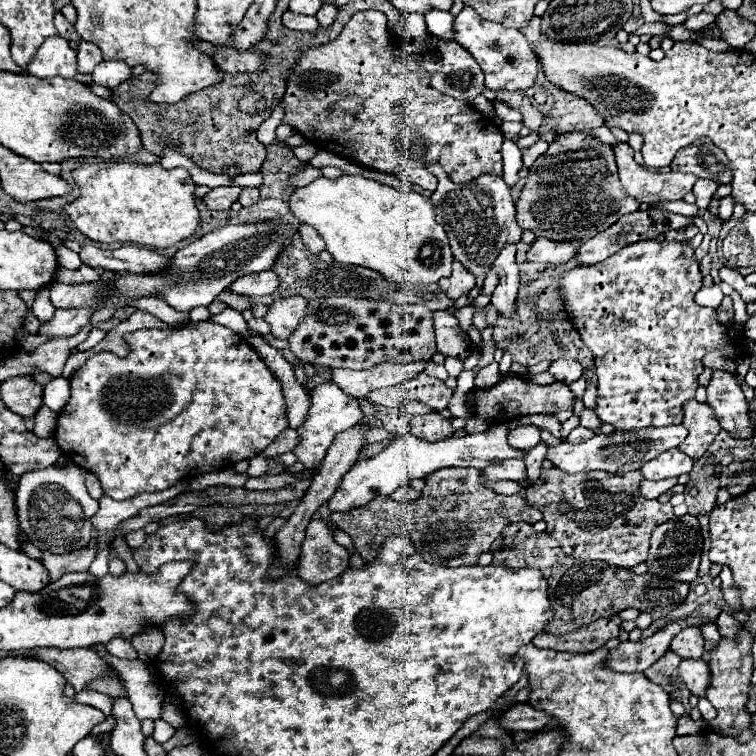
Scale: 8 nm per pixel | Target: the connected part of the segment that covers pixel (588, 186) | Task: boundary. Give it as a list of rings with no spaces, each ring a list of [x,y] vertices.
[[[561,132],[549,150],[537,158],[527,176],[527,184],[517,200],[517,224],[523,230],[531,230],[537,238],[549,238],[559,242],[589,240],[601,230],[613,226],[623,214],[639,210],[639,202],[633,200],[625,188],[621,188],[617,162],[613,158],[613,148],[603,144],[589,132]]]

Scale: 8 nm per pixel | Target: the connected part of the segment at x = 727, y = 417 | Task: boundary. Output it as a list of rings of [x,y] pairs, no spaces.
[[[715,370],[707,386],[707,402],[713,408],[719,424],[737,440],[753,438],[753,422],[749,418],[749,404],[735,376]]]

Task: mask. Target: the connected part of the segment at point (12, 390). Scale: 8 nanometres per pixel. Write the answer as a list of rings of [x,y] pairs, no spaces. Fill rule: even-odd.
[[[15,376],[1,382],[1,398],[15,414],[33,418],[43,406],[43,386],[39,386],[31,376]]]

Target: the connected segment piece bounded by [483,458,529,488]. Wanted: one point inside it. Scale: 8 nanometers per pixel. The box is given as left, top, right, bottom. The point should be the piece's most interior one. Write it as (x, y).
(516, 470)

